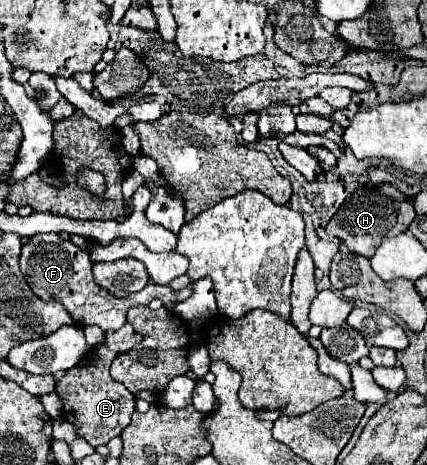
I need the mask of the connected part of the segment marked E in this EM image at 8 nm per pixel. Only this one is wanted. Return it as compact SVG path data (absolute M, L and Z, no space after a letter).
M125 322L123 328L107 332L105 342L99 348L91 350L79 362L81 366L67 370L65 376L57 382L55 392L63 400L63 418L73 422L79 436L83 436L93 448L97 448L99 444L107 444L111 438L119 436L123 428L131 422L131 414L135 412L135 396L121 382L115 382L111 378L109 368L119 354L129 352L137 342L141 342L141 338L143 336L137 334L129 322Z

